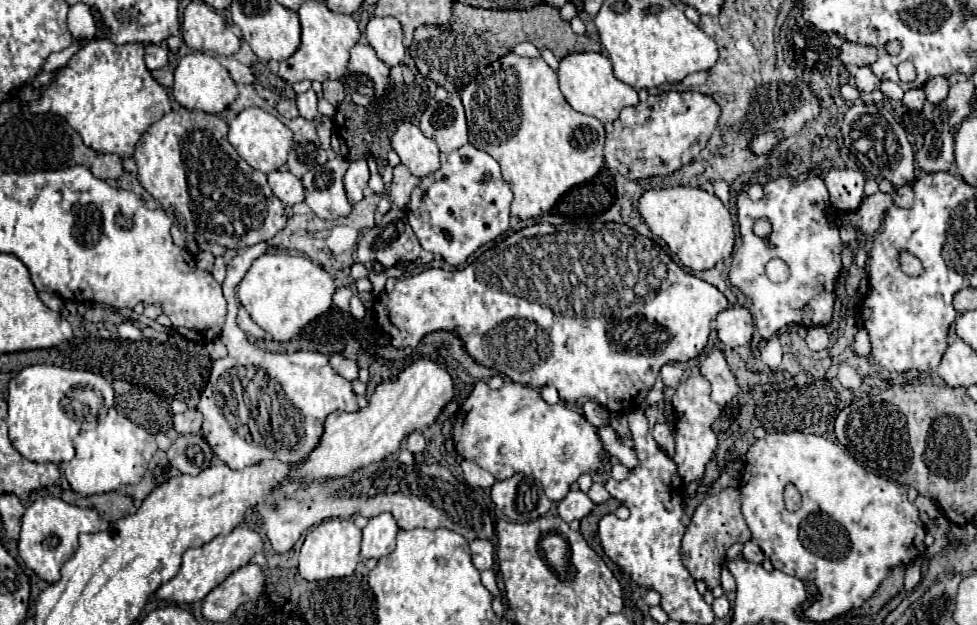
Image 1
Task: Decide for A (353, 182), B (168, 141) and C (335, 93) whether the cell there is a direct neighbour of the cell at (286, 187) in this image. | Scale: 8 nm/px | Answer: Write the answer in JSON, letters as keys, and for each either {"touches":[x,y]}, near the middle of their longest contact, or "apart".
{"A":"apart","B":{"touches":[273,193]},"C":"apart"}

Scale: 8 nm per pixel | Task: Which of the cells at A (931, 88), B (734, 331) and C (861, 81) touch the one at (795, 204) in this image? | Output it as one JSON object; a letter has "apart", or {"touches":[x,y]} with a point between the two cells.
{"A":"apart","B":{"touches":[753,318]},"C":"apart"}

